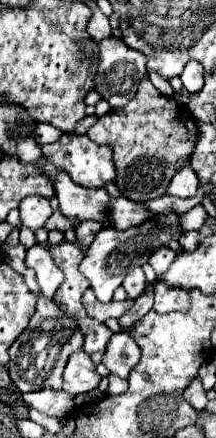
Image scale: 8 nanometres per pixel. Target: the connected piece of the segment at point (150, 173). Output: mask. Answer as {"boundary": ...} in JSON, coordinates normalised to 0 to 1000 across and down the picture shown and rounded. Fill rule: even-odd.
{"boundary":[[[671,176],[644,189],[634,217],[560,253],[514,253],[468,267],[403,299],[403,313],[523,336],[542,427],[569,450],[671,463],[764,445],[792,404],[819,395],[819,372],[838,386],[884,363],[912,326],[912,276],[856,240],[819,235],[801,221],[745,217]]]}

